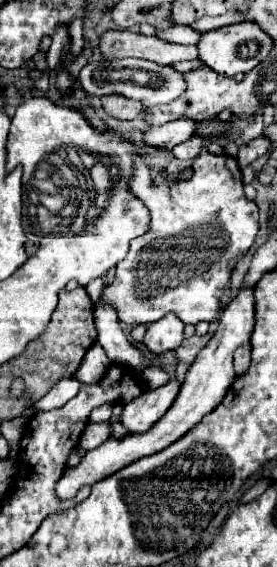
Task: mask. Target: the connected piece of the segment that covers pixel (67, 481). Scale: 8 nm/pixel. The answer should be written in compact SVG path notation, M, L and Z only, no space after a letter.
M239 290L239 294L223 310L217 334L199 352L197 360L189 368L187 378L181 386L181 392L179 392L177 400L173 402L173 406L167 410L165 418L161 418L155 426L145 430L145 434L127 434L121 440L109 438L101 446L97 446L95 450L87 452L87 456L81 460L81 464L77 468L65 470L65 474L57 482L57 496L61 500L69 500L77 494L77 490L81 486L85 486L85 484L91 486L91 484L115 474L117 470L125 468L127 464L131 464L135 460L141 460L145 456L151 456L151 454L165 450L167 446L177 442L177 438L185 436L193 426L197 426L197 422L201 422L201 418L205 414L215 410L237 378L233 372L233 352L237 346L241 346L243 342L249 342L249 338L251 338L251 332L253 332L253 312L251 310L253 310L253 290Z

